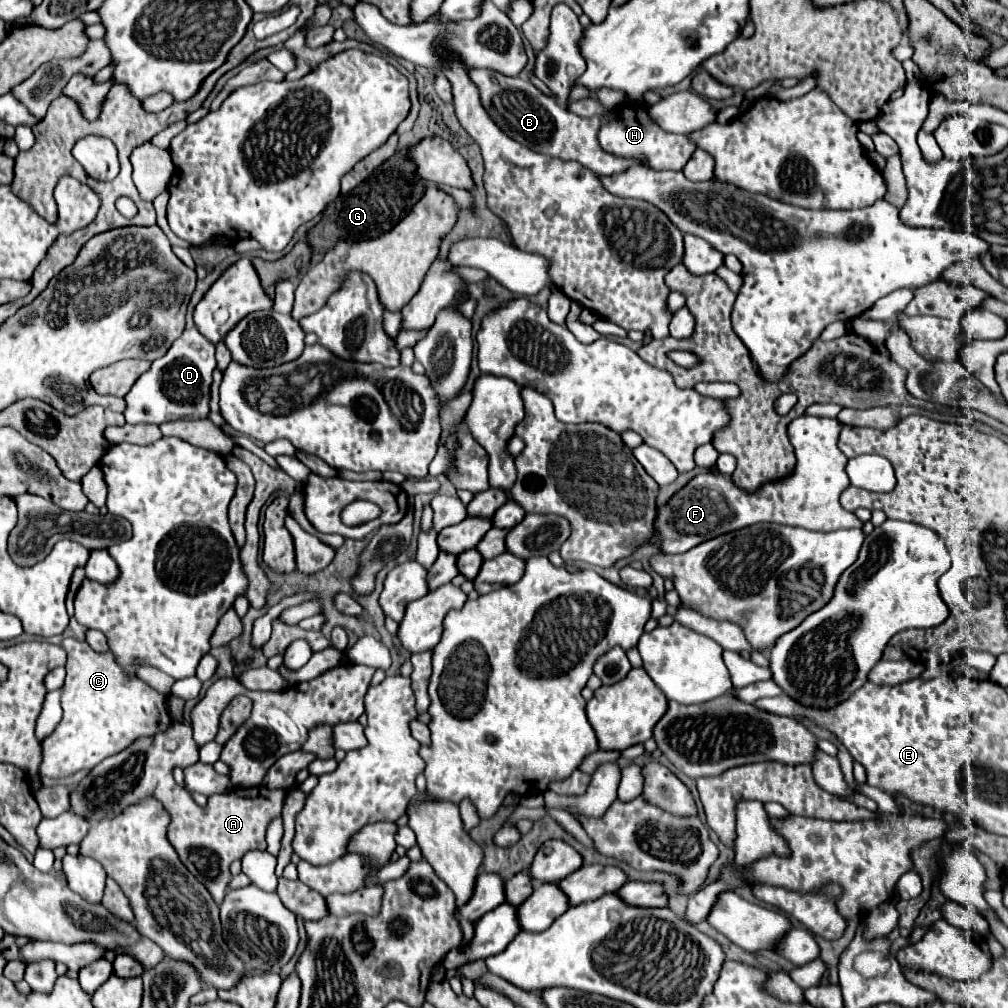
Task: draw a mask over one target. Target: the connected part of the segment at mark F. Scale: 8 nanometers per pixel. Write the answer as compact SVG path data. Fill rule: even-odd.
M799 416L789 426L789 440L795 448L797 464L793 472L785 478L763 484L755 492L747 492L733 482L731 474L723 472L701 472L691 478L681 490L677 490L671 500L657 504L657 516L653 522L655 534L649 544L657 546L661 554L687 552L699 542L711 540L719 534L735 532L757 522L773 522L785 526L799 526L807 530L831 532L841 528L861 528L863 522L841 508L839 496L849 486L845 464L847 458L839 450L837 440L843 424L837 418L819 416Z

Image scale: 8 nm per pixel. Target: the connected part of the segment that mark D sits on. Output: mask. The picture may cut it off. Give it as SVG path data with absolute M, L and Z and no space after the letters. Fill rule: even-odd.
M197 328L185 330L167 354L151 364L151 368L141 374L125 396L127 408L123 412L127 424L157 424L171 420L199 420L209 416L211 382L215 370L215 346L199 334Z

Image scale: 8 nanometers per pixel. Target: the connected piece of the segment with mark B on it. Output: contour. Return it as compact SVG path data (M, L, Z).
M471 70L469 78L479 88L481 104L491 116L491 120L519 144L539 154L555 156L561 160L575 160L583 164L585 168L593 170L597 176L615 176L639 164L637 158L613 156L599 146L597 130L603 124L603 118L607 116L591 116L591 118L575 116L567 112L565 108L561 108L555 102L555 98L541 94L529 80L523 80L523 78L511 78L491 70Z

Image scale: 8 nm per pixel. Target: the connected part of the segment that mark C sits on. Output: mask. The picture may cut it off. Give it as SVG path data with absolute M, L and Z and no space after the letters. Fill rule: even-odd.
M65 638L61 646L67 652L67 676L61 688L63 718L55 732L41 742L41 776L65 778L83 768L91 770L101 760L123 752L135 740L153 738L169 728L167 696L137 676L127 674L111 650L95 652L85 640L75 638Z

